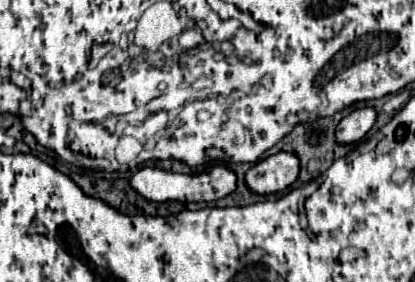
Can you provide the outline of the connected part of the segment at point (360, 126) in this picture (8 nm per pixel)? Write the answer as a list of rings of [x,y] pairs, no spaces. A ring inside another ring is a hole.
[[[362,107],[362,109],[352,111],[336,127],[338,143],[348,145],[348,143],[360,141],[372,129],[374,121],[376,121],[376,111],[370,107]]]

